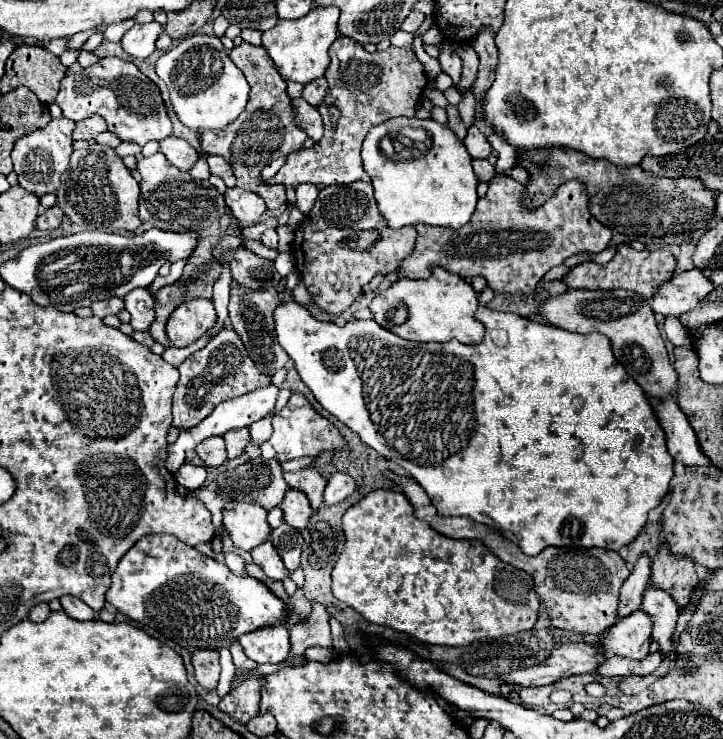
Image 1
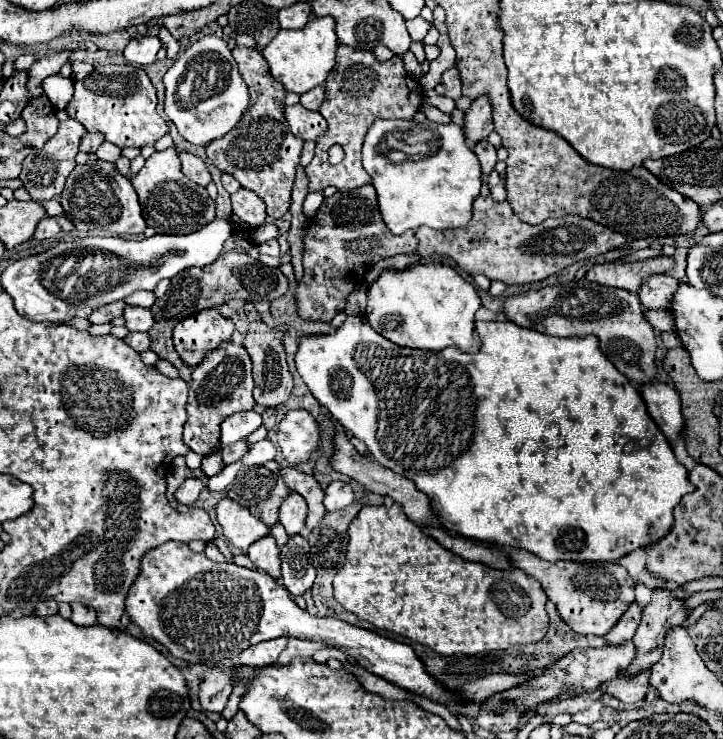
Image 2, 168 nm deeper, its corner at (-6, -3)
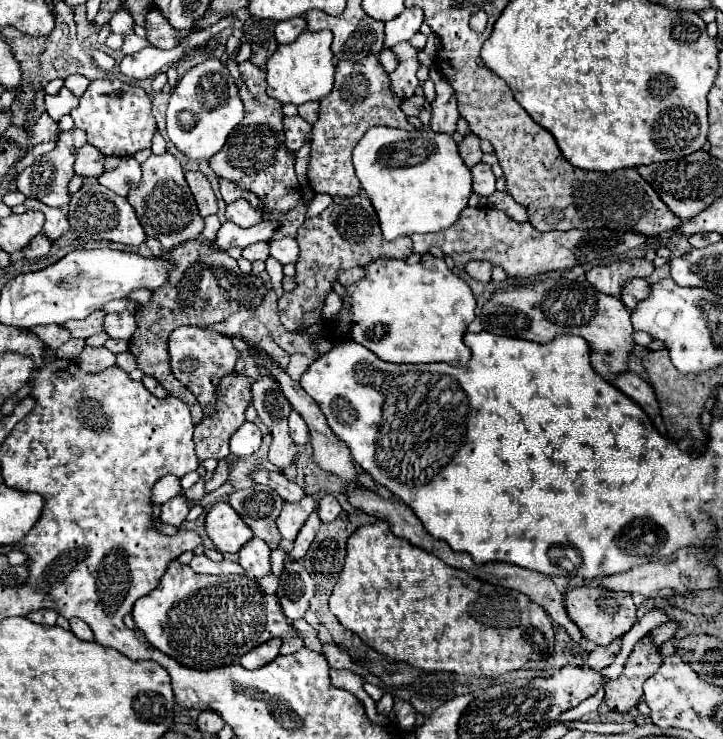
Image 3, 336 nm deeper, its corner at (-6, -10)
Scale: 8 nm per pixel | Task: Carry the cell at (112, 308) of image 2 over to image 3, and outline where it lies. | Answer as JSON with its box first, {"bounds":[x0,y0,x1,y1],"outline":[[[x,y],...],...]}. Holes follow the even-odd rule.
{"bounds":[63,310,105,338],"outline":[[[95,310],[93,314],[89,314],[87,318],[83,320],[71,320],[71,322],[65,322],[63,328],[69,330],[71,338],[89,338],[97,332],[103,332],[103,318],[105,318],[105,312],[101,310]]]}

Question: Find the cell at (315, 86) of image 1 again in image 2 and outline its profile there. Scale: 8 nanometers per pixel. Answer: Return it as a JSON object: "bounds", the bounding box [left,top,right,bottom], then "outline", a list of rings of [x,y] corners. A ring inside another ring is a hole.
{"bounds":[301,85,325,111],"outline":[[[319,85],[319,87],[315,87],[315,89],[311,89],[311,91],[301,95],[301,105],[311,109],[311,111],[317,111],[321,107],[323,99],[325,99],[325,87]]]}

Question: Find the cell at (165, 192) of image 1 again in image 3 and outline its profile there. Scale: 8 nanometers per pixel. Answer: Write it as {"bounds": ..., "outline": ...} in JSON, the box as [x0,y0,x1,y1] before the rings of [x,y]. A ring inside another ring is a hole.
{"bounds":[127,152,203,250],"outline":[[[169,152],[159,156],[151,154],[141,164],[141,170],[143,170],[143,178],[135,190],[129,190],[127,200],[135,208],[145,234],[157,238],[165,250],[171,250],[181,242],[199,238],[203,230],[203,218],[197,212],[195,198],[185,182],[185,174],[177,158],[171,156]]]}

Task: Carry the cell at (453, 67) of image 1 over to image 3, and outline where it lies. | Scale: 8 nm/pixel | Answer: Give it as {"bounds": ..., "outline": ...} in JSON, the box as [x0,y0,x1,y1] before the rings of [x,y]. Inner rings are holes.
{"bounds":[429,68,459,134],"outline":[[[431,68],[429,72],[431,80],[435,82],[437,88],[437,98],[435,102],[431,102],[431,122],[429,128],[433,132],[441,132],[441,134],[453,134],[457,120],[459,120],[459,112],[457,112],[457,102],[455,102],[455,94],[451,90],[451,86],[447,84],[447,80],[443,78],[443,74],[439,72],[439,68]]]}

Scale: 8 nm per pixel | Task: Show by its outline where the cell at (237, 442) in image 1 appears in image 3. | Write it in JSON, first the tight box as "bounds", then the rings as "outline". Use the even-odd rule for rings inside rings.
{"bounds":[205,460,231,494],"outline":[[[221,460],[221,462],[219,462],[217,470],[213,472],[213,476],[211,476],[211,478],[205,482],[205,492],[207,492],[207,494],[209,494],[209,492],[215,492],[215,490],[217,490],[221,484],[225,484],[229,468],[231,468],[231,464],[229,464],[227,460]]]}

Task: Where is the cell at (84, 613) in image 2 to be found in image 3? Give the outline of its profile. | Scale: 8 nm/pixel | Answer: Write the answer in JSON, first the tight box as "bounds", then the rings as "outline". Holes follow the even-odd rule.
{"bounds":[69,618,93,640],"outline":[[[71,618],[69,624],[71,624],[71,632],[73,632],[77,638],[81,638],[81,640],[93,640],[93,632],[91,632],[91,628],[89,628],[87,622],[83,622],[83,620],[79,620],[79,618]]]}

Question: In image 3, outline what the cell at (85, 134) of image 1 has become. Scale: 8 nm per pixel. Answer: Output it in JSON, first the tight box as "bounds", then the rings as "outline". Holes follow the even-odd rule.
{"bounds":[75,144,105,178],"outline":[[[85,144],[85,146],[77,152],[75,174],[81,176],[81,178],[99,178],[99,176],[103,174],[103,170],[105,170],[103,162],[105,162],[105,156],[103,156],[97,148]]]}

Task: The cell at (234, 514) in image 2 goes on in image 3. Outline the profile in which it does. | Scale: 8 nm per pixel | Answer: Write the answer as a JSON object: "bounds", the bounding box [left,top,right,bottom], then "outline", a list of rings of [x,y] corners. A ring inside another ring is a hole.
{"bounds":[205,502,253,552],"outline":[[[217,502],[205,514],[205,532],[221,552],[237,552],[253,532],[227,502]]]}

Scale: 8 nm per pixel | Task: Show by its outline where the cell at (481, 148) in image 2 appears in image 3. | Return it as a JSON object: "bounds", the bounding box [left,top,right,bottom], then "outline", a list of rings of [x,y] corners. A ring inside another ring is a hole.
{"bounds":[471,164,495,196],"outline":[[[477,164],[475,168],[471,168],[473,174],[473,192],[479,196],[491,196],[495,192],[495,176],[491,172],[491,166],[487,164]]]}

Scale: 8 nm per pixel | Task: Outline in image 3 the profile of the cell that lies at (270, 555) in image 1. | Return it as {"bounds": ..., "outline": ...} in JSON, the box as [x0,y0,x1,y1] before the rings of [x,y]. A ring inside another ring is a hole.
{"bounds":[237,538,271,578],"outline":[[[251,538],[251,542],[245,542],[241,546],[241,550],[237,552],[239,556],[239,564],[253,576],[253,578],[263,578],[271,572],[271,564],[269,564],[269,546],[259,540],[259,538]]]}

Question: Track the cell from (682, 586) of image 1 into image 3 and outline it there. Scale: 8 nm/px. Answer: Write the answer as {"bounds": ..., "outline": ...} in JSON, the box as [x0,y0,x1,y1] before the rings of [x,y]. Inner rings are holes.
{"bounds":[605,638,661,714],"outline":[[[649,638],[639,640],[629,654],[623,674],[605,686],[605,704],[609,710],[629,714],[643,696],[643,682],[659,670],[661,662],[659,648]]]}

